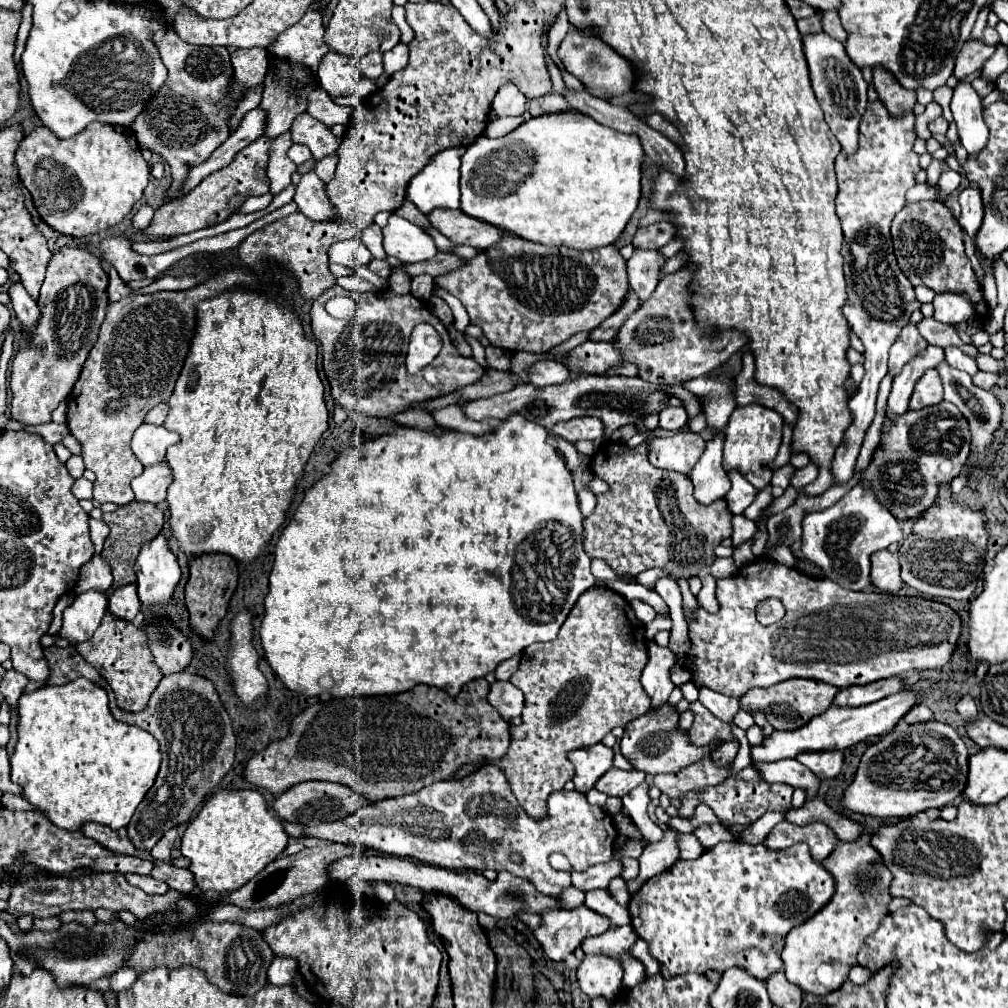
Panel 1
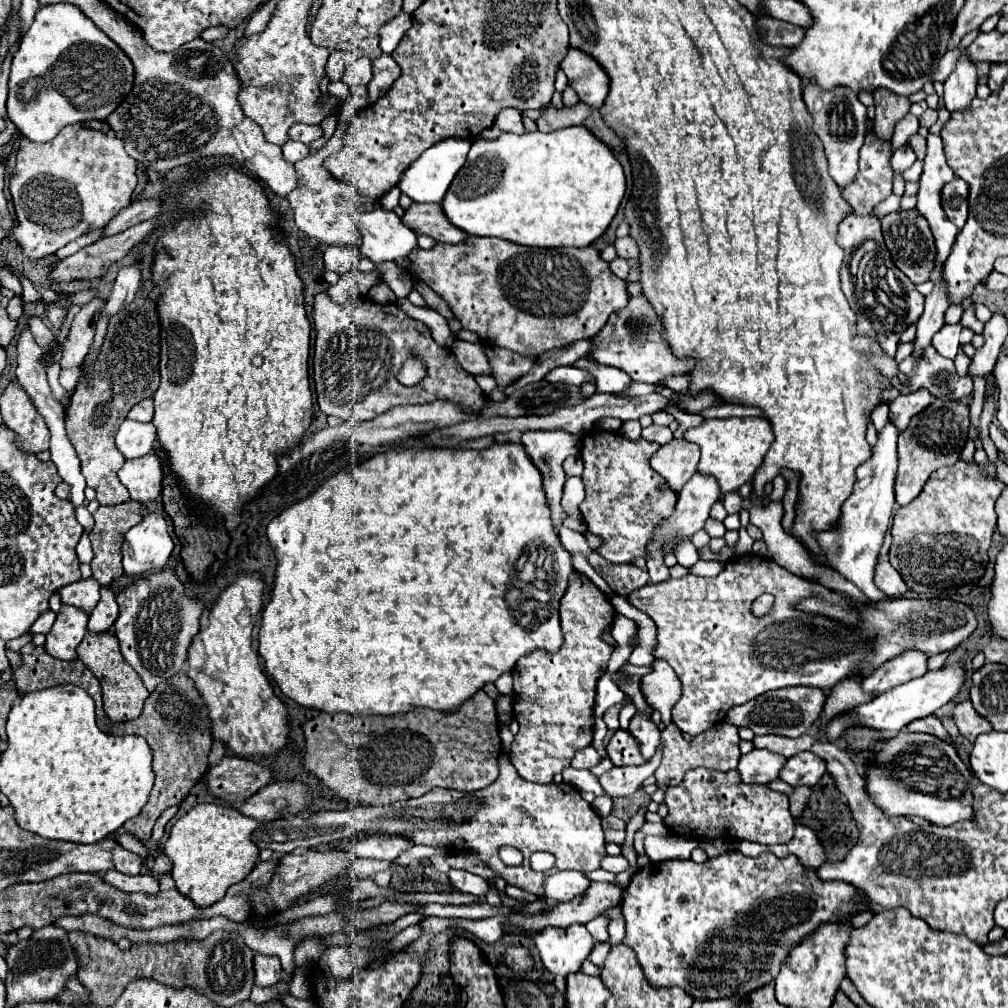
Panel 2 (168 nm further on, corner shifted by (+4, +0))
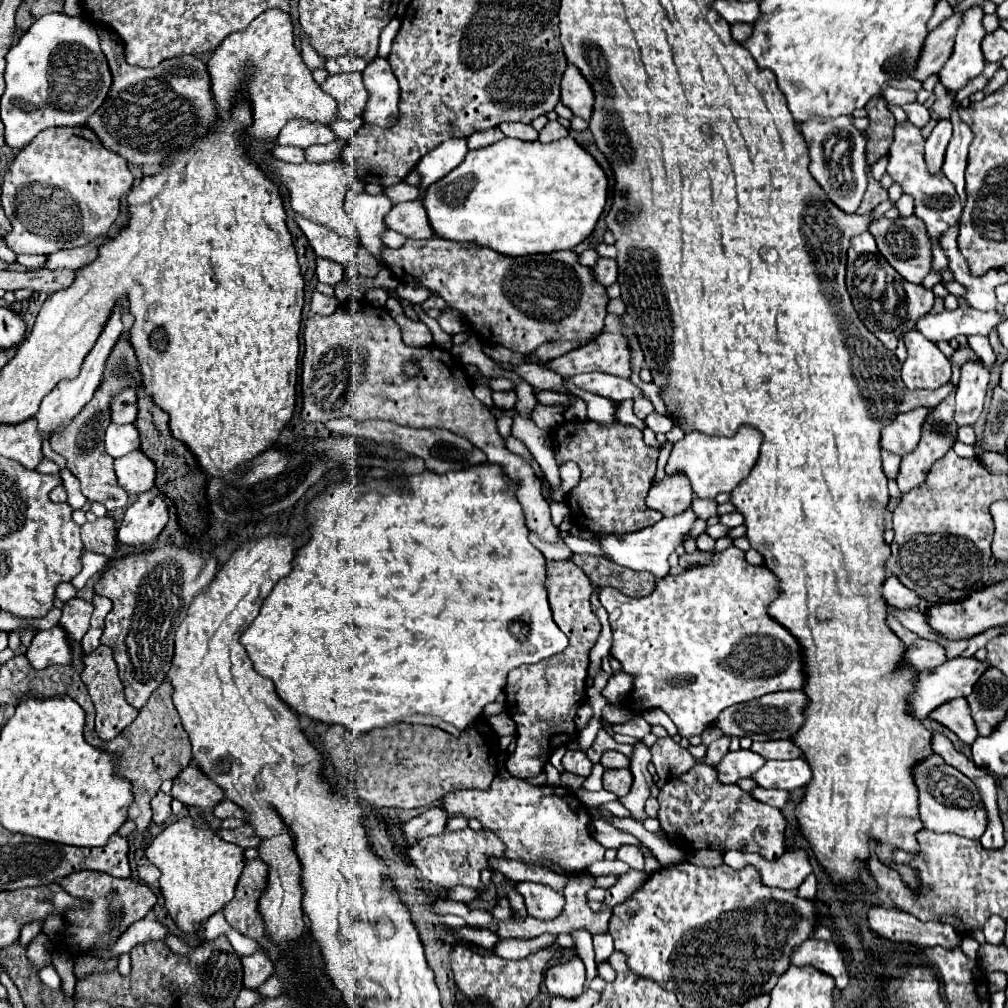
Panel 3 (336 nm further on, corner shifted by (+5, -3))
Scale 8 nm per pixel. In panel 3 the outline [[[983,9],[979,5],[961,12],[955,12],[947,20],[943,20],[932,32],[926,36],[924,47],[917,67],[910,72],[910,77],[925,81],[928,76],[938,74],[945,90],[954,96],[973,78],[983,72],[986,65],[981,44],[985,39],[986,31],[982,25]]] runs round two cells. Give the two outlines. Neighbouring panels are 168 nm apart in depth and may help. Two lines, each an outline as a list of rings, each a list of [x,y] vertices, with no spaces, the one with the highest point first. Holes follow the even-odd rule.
[[[979,5],[962,12],[962,24],[954,40],[953,51],[938,72],[941,84],[952,96],[979,76],[986,65],[981,48],[986,35],[981,22],[983,12]]]
[[[955,12],[947,20],[943,20],[926,36],[924,47],[917,67],[910,72],[910,77],[925,81],[928,76],[938,74],[945,61],[949,60],[954,48],[954,40],[962,24],[962,13]]]

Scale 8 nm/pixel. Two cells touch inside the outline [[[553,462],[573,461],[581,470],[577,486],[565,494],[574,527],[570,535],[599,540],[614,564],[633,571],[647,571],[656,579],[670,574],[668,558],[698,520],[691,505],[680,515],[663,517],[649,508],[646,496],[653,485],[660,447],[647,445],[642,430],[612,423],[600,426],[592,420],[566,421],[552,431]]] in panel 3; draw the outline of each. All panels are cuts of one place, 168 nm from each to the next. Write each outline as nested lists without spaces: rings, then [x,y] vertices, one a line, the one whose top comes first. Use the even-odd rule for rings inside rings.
[[[592,420],[566,421],[552,431],[553,462],[573,461],[581,470],[577,486],[565,494],[574,527],[599,536],[624,536],[653,526],[663,519],[659,511],[649,508],[646,496],[653,485],[660,447],[647,445],[642,430],[612,423],[600,426]]]
[[[689,505],[686,511],[681,512],[680,515],[664,517],[659,522],[653,524],[653,526],[648,526],[648,528],[638,532],[631,532],[624,536],[608,534],[608,536],[602,537],[589,530],[577,527],[571,528],[570,535],[596,538],[596,540],[599,540],[606,557],[614,564],[630,568],[633,571],[647,571],[656,579],[661,579],[670,574],[668,558],[676,551],[675,548],[678,548],[679,544],[683,542],[683,538],[693,528],[696,520],[698,520],[697,514],[691,509],[691,505]]]

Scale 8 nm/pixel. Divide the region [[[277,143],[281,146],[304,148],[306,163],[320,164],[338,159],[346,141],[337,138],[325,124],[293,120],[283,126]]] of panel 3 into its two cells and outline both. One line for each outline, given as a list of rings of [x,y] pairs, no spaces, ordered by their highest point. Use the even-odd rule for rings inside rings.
[[[293,120],[283,126],[277,143],[281,146],[295,146],[307,149],[309,146],[330,144],[336,140],[335,133],[325,124]]]
[[[336,137],[333,143],[309,146],[305,149],[306,163],[320,164],[338,159],[338,155],[345,144],[346,141],[343,138]]]

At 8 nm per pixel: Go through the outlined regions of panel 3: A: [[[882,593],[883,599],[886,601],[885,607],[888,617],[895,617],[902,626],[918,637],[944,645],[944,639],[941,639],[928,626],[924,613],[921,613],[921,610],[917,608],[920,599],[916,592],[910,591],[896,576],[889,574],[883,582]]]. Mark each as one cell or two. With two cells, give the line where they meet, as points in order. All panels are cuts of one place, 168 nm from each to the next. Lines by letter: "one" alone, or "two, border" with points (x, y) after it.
A: two, border (886, 603), (900, 608), (916, 607)

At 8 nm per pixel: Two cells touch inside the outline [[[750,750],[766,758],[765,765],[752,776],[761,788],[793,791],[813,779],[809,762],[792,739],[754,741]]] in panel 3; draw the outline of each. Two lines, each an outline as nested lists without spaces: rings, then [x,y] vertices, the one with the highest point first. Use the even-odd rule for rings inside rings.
[[[792,739],[754,741],[750,750],[766,760],[790,760],[804,757],[798,744]]]
[[[805,757],[790,760],[766,760],[765,765],[753,773],[752,779],[761,788],[793,791],[808,786],[813,771]]]

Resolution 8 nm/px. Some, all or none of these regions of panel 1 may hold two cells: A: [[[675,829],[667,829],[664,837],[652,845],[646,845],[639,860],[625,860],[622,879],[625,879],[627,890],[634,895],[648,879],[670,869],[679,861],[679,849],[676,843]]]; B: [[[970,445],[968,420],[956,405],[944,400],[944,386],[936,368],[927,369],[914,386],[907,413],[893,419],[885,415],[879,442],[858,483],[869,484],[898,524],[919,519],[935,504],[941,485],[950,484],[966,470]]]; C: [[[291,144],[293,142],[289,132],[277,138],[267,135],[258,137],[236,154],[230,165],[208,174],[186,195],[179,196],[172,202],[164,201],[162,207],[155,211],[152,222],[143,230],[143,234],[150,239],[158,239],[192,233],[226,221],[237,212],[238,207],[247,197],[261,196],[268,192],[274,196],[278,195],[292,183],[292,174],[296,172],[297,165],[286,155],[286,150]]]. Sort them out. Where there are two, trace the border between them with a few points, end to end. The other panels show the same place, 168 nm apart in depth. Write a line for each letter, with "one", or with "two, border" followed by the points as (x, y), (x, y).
A: two, border (639, 860), (637, 876), (626, 881)
B: two, border (943, 400), (921, 408), (909, 409)
C: two, border (273, 138), (269, 146), (269, 158), (266, 167), (270, 191)

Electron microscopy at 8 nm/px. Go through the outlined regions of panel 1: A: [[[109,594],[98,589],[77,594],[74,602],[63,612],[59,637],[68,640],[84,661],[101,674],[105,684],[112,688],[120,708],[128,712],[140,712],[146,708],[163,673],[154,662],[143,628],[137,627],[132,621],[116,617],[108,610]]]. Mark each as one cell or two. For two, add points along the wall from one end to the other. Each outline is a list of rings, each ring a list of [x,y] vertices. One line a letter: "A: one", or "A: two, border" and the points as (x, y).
A: two, border (108, 610), (89, 638), (72, 645)

